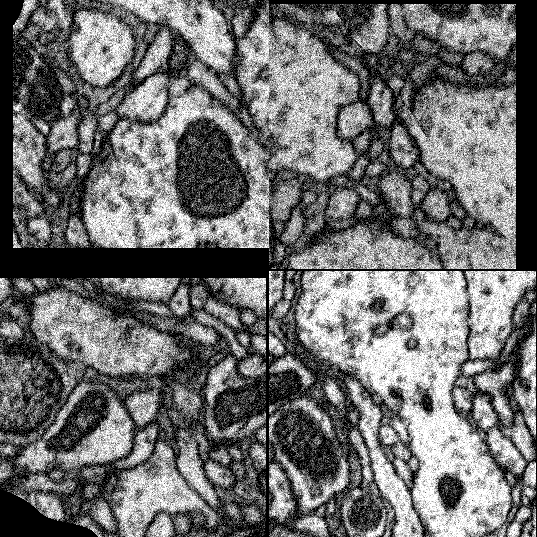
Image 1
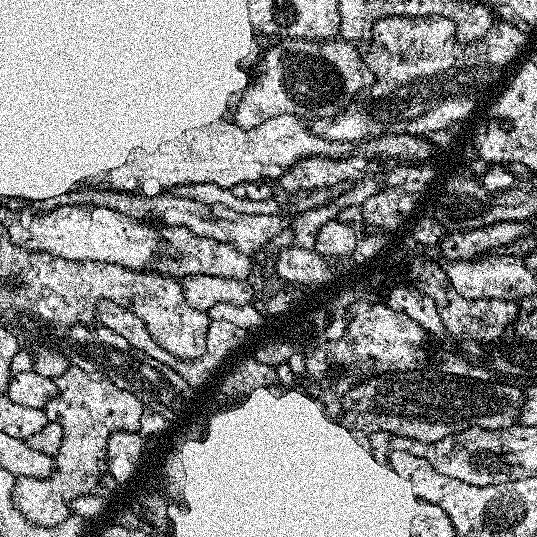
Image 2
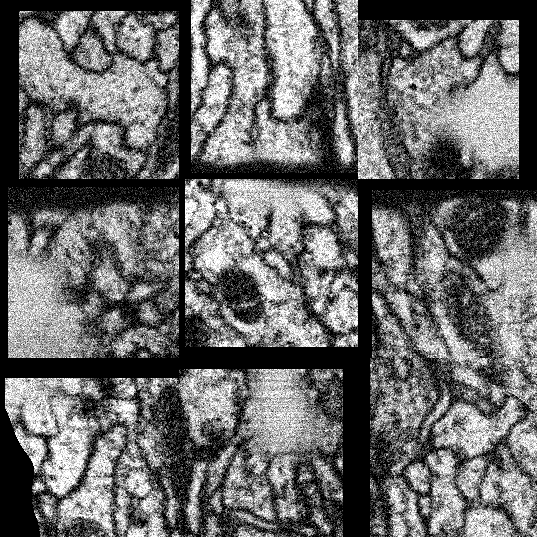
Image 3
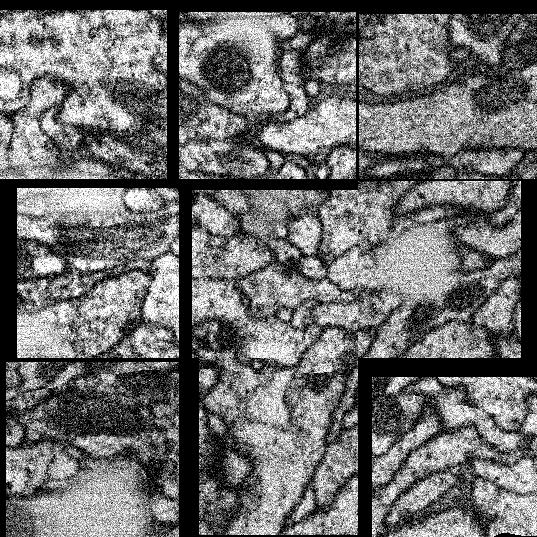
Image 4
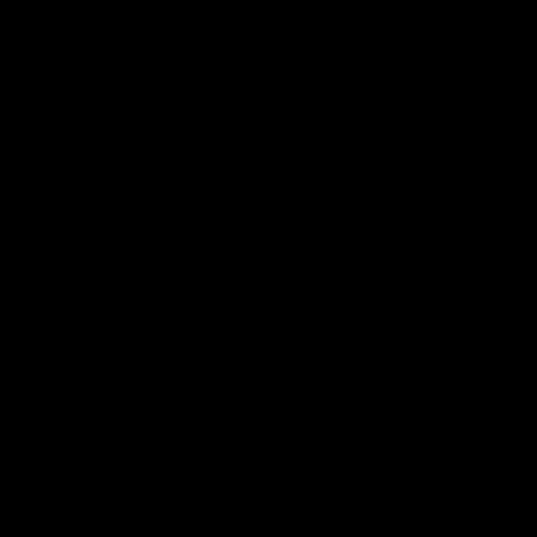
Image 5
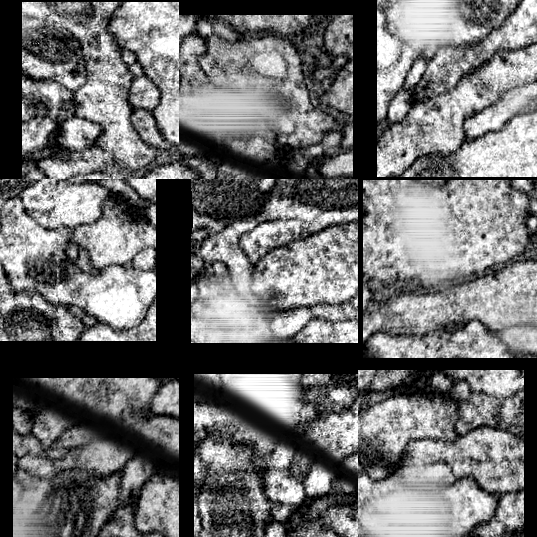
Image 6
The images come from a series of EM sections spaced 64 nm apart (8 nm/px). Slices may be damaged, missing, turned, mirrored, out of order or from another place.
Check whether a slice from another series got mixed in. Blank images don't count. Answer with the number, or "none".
1

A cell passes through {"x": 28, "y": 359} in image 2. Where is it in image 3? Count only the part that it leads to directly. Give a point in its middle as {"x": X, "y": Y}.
{"x": 163, "y": 21}

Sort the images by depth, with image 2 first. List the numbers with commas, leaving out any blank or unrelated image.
2, 3, 4, 6

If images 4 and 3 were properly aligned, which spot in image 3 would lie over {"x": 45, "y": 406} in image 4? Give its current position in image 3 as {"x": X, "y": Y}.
{"x": 179, "y": 476}

